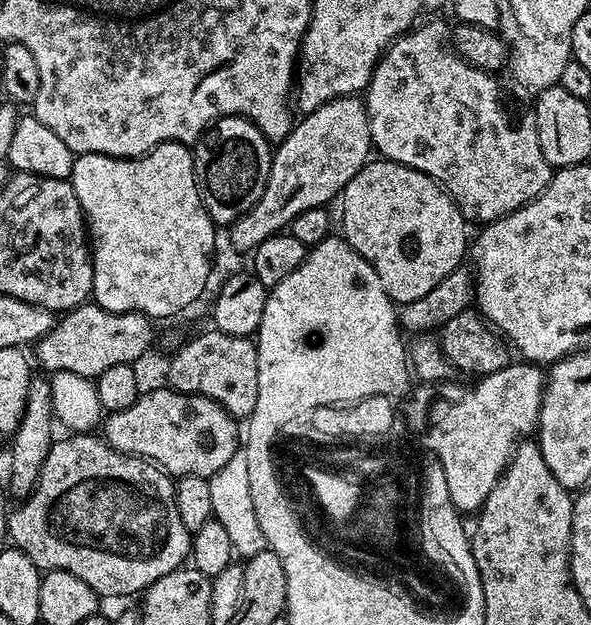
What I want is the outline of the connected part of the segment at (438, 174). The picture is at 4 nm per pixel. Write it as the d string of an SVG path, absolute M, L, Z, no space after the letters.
M432 19L421 20L392 42L376 62L366 90L373 150L383 160L422 171L434 179L450 195L465 222L496 221L536 198L550 183L554 167L542 155L535 120L515 125L500 102L497 78L460 58L450 44L450 25L448 29L444 21L428 20Z

